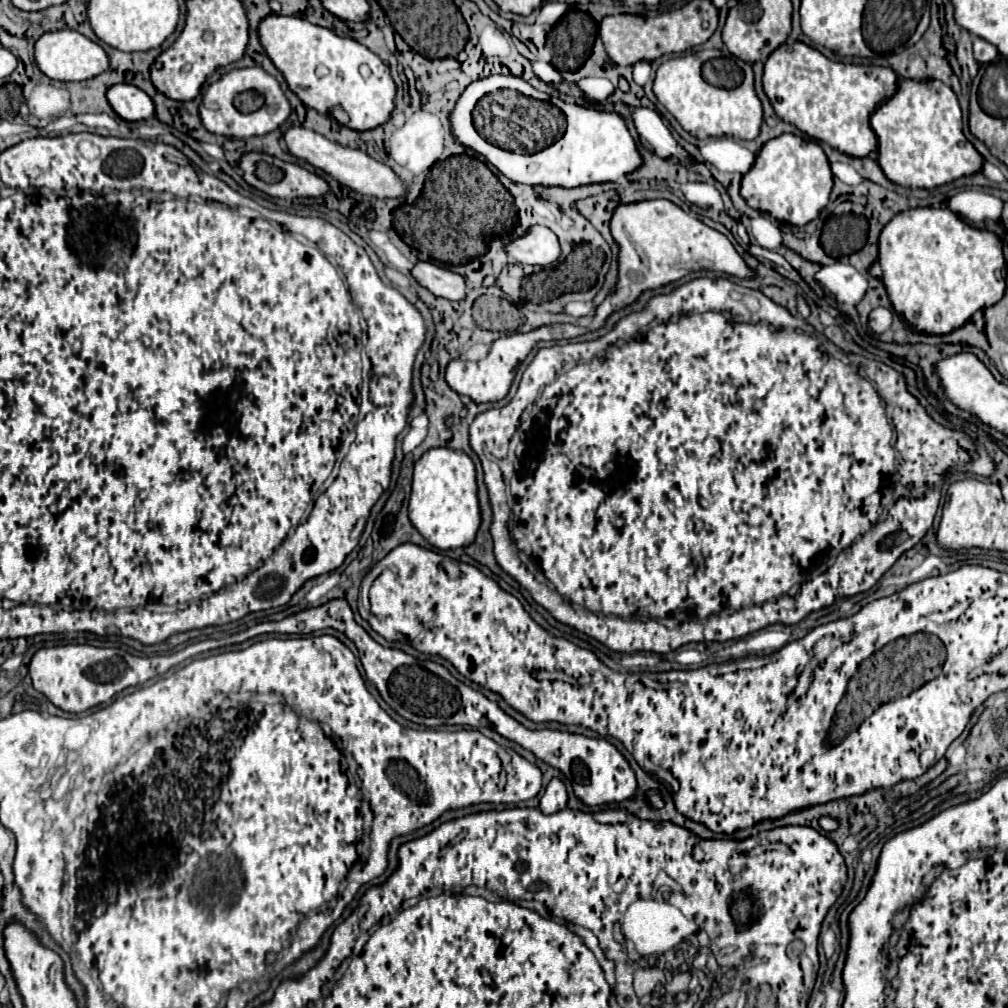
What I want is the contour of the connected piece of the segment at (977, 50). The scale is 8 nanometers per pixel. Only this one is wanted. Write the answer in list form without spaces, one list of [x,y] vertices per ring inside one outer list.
[[[982,38],[974,40],[974,58],[978,60],[978,64],[988,64],[998,56],[996,46],[992,46],[990,42],[984,42]]]

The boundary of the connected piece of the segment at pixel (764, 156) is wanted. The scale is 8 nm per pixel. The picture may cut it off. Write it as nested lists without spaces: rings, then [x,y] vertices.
[[[782,134],[762,146],[752,170],[742,176],[740,194],[750,208],[760,210],[774,220],[804,226],[812,222],[828,204],[832,178],[828,158],[816,142],[794,134]]]

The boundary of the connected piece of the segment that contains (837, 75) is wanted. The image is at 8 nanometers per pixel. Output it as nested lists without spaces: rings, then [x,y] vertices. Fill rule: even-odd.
[[[804,42],[778,46],[764,62],[762,82],[778,118],[810,138],[858,158],[876,150],[870,114],[896,90],[896,74],[890,68],[828,60],[822,52]]]

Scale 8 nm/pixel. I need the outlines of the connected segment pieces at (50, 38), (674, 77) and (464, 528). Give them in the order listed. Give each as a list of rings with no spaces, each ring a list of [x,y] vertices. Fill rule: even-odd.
[[[58,30],[58,32],[42,34],[34,44],[34,58],[36,58],[36,66],[48,78],[60,82],[88,80],[108,70],[108,54],[104,52],[104,48],[76,30]]]
[[[696,54],[670,58],[660,64],[654,78],[654,94],[660,104],[688,130],[694,138],[710,136],[738,136],[754,140],[762,124],[762,104],[754,88],[754,78],[746,76],[734,88],[716,88],[702,78],[702,60]]]
[[[430,448],[416,464],[410,494],[410,520],[416,530],[438,550],[468,546],[480,526],[476,470],[472,460],[450,448]]]

